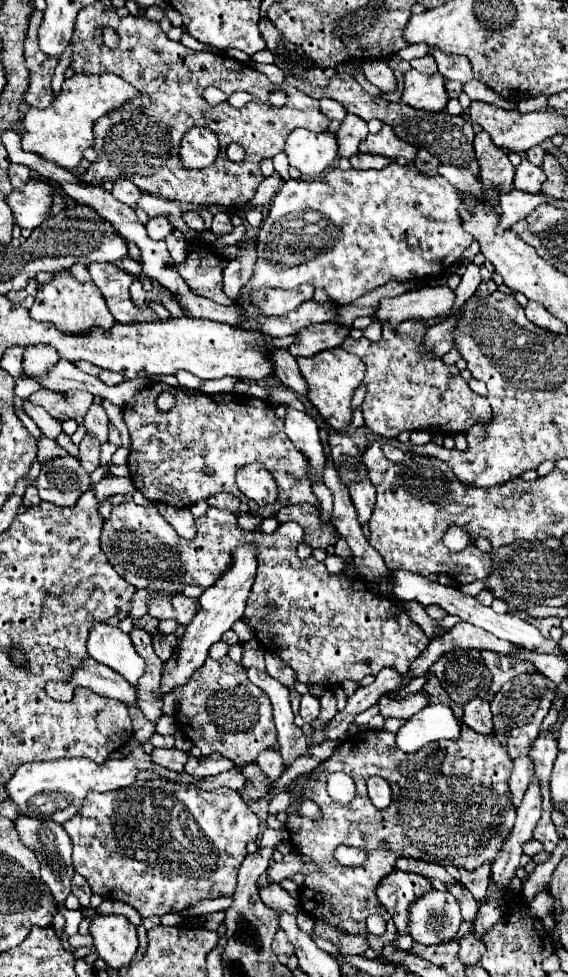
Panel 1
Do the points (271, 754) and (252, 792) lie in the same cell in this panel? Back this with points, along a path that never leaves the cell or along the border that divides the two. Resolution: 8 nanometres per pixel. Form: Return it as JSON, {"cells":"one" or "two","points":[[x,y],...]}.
{"cells":"two","points":[[255,762],[262,768],[262,771],[265,771],[265,774],[269,776],[270,779],[276,780]]}

